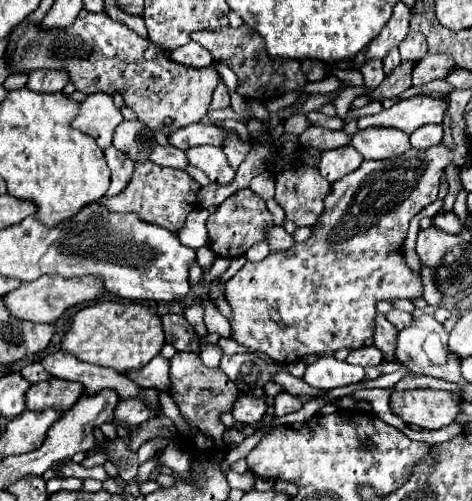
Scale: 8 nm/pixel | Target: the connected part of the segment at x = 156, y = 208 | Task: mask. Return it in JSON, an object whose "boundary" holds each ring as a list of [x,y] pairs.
{"boundary":[[[142,161],[142,163],[136,163],[134,175],[132,175],[128,187],[112,199],[102,197],[102,203],[110,211],[134,211],[140,215],[142,221],[156,223],[156,225],[176,233],[184,225],[188,213],[198,205],[198,199],[196,199],[198,191],[200,191],[200,185],[186,171],[166,169],[152,161]]]}

